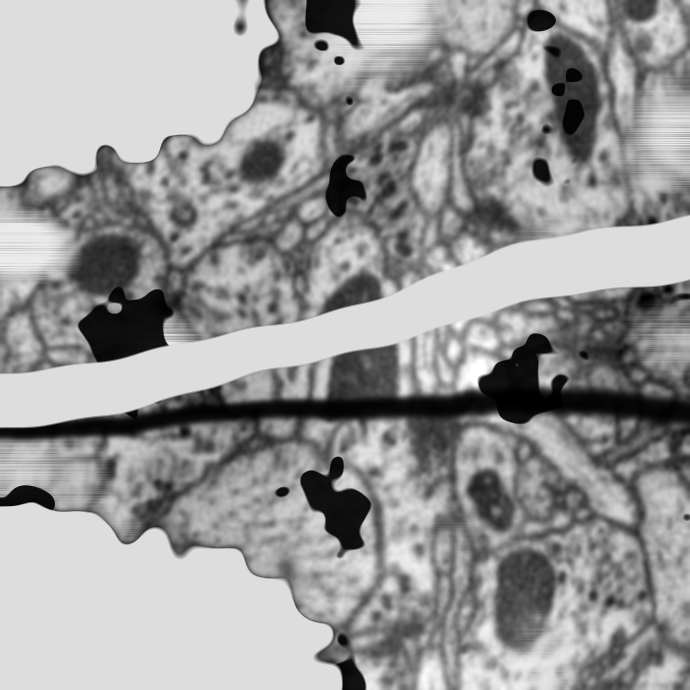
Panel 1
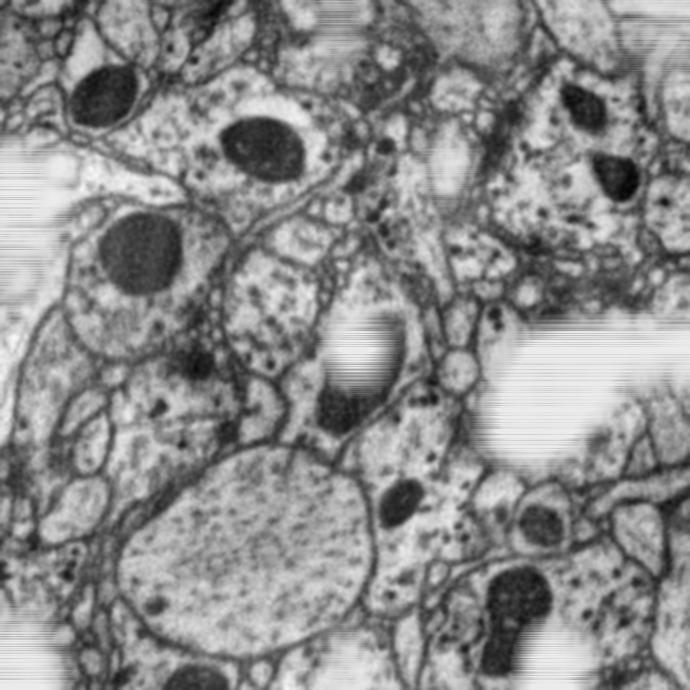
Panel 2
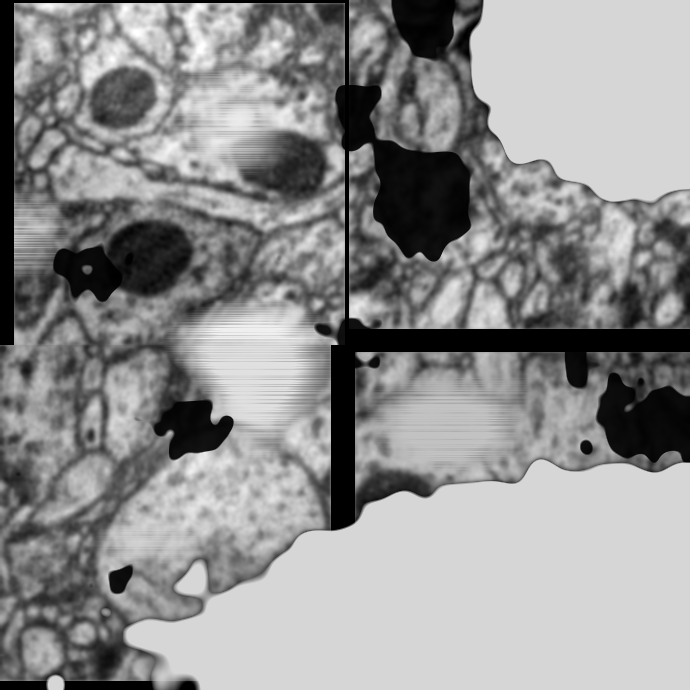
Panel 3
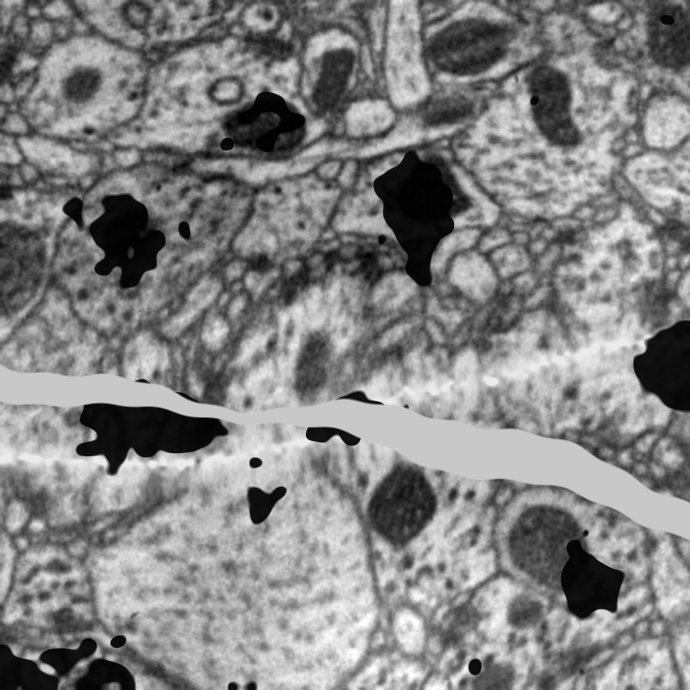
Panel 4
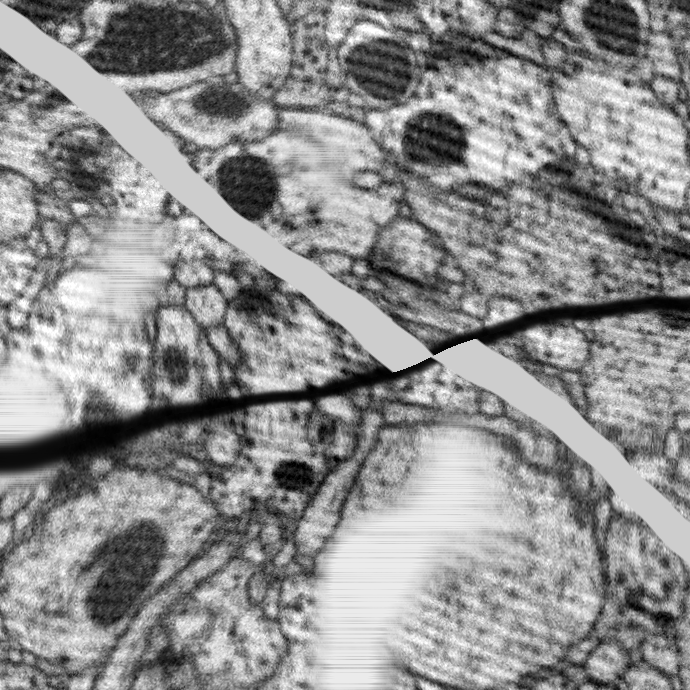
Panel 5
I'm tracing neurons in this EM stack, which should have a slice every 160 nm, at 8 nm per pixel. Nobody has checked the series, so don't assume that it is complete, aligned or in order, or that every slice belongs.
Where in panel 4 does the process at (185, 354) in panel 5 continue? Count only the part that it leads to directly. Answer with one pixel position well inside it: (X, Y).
(512, 260)

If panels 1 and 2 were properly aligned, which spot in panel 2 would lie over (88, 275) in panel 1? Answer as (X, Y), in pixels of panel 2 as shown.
(127, 258)

